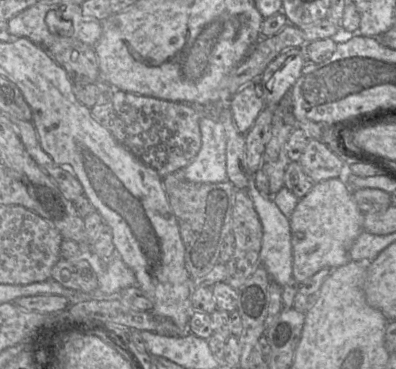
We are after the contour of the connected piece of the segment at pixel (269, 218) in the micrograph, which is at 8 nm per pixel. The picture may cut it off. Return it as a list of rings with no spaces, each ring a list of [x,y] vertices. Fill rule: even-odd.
[[[254,174],[250,177],[247,192],[263,229],[260,264],[272,282],[284,288],[290,280],[295,280],[289,218],[280,211],[272,196],[264,196],[258,191]]]

